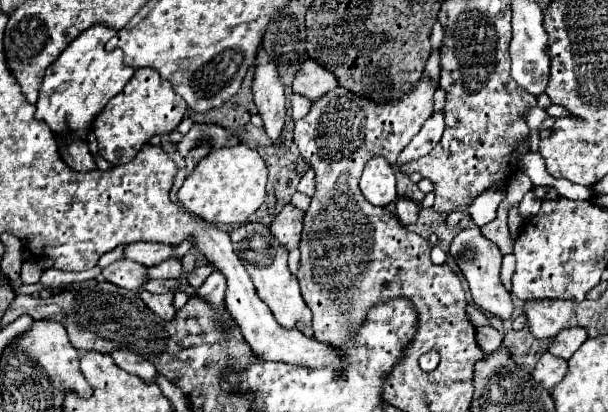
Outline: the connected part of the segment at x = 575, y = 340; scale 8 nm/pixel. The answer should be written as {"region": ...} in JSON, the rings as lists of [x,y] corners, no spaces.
{"region":[[[567,328],[567,330],[561,330],[551,346],[549,346],[549,352],[553,356],[559,356],[563,360],[569,360],[577,350],[579,346],[587,340],[587,330],[581,330],[581,328]]]}

